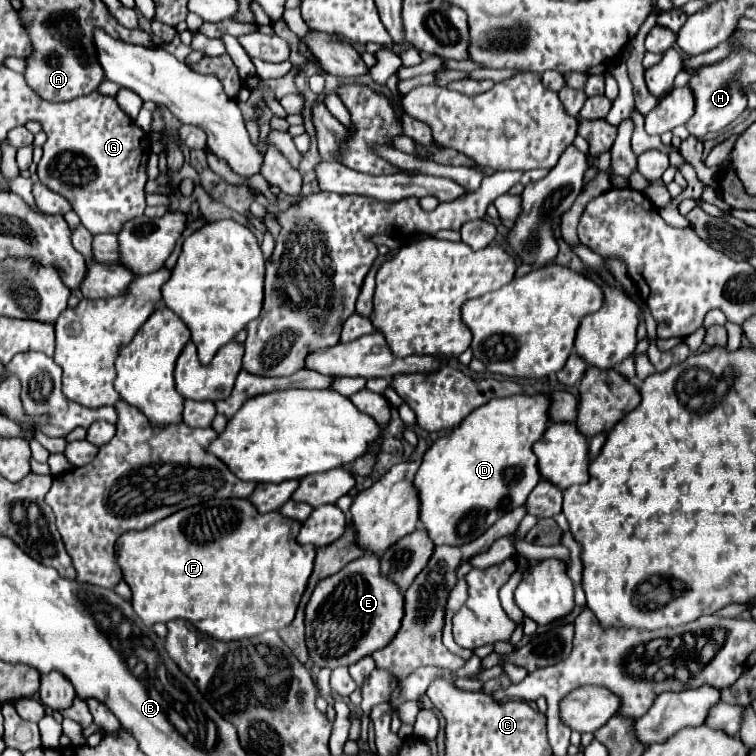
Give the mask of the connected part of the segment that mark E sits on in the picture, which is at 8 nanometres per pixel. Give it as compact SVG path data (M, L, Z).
M364 554L340 572L318 582L306 606L306 648L318 668L338 668L384 648L400 628L404 600L394 582L380 576L378 556Z

